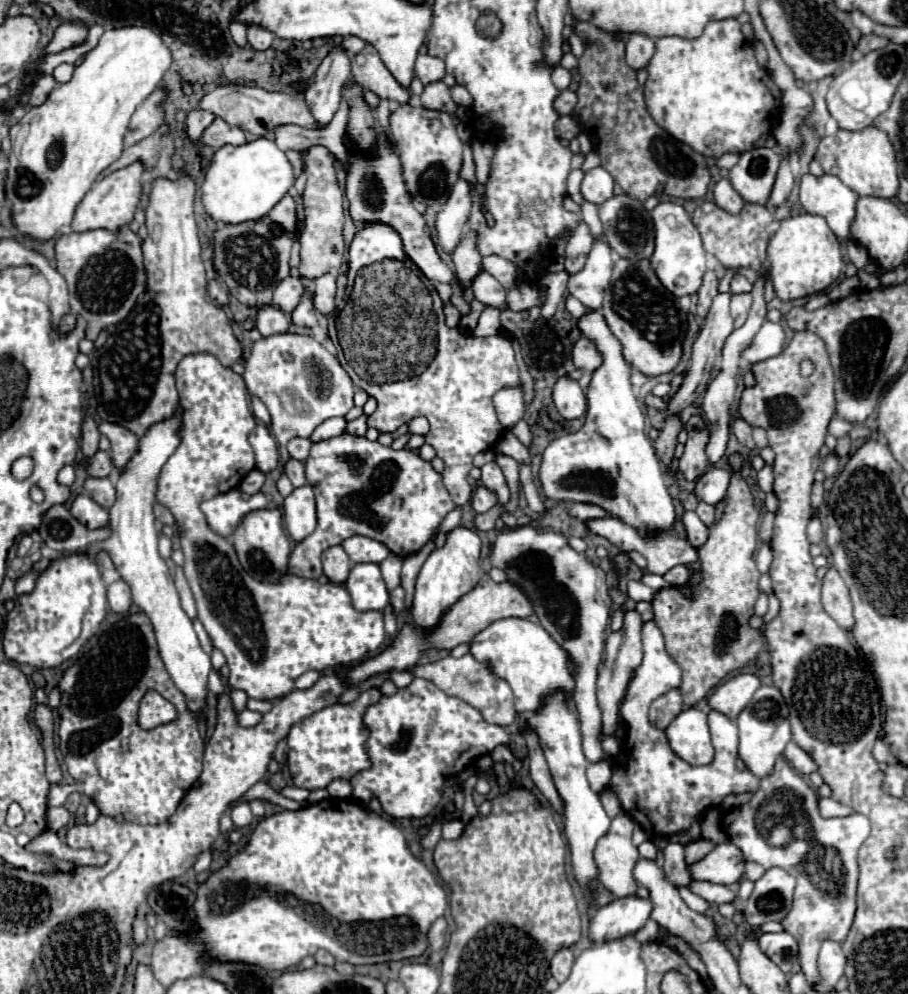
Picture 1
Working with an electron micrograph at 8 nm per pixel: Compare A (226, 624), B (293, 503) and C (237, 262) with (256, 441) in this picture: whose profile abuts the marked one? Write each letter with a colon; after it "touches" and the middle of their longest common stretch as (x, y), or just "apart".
A: touches (250, 444)
B: apart
C: apart

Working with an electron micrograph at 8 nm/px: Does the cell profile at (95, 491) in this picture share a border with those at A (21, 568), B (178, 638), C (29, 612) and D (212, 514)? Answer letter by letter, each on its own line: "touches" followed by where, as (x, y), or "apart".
A: apart
B: touches (115, 494)
C: apart
D: apart

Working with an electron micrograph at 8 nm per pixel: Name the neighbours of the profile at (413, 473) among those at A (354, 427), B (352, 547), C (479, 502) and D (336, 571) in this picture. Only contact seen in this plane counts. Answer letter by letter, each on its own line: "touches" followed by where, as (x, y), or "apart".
A: touches (354, 434)
B: touches (367, 537)
C: apart
D: touches (323, 553)

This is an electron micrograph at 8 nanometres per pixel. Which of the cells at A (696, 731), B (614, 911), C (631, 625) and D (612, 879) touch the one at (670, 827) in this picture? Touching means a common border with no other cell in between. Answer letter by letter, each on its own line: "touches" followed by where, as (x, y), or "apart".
A: touches (687, 761)
B: apart
C: touches (633, 671)
D: touches (630, 816)

